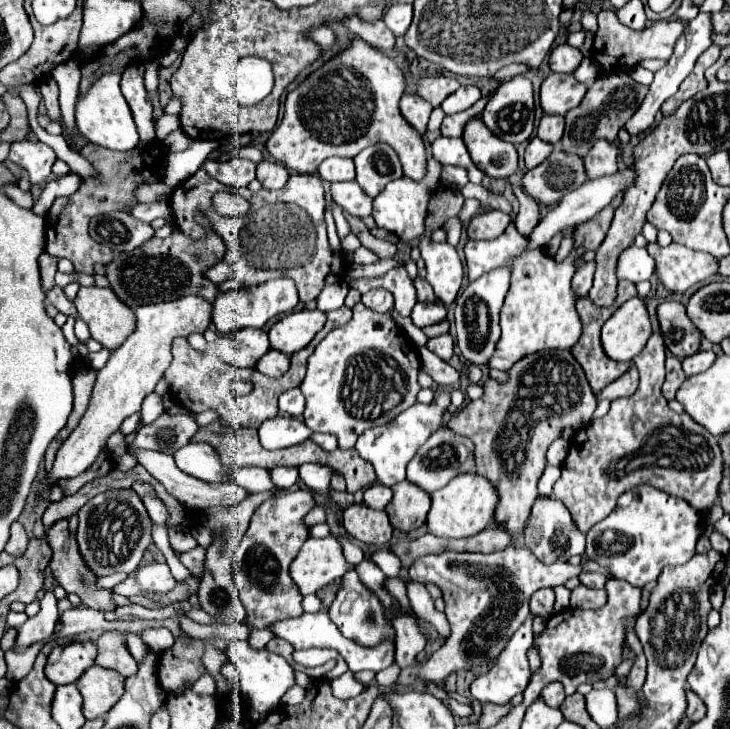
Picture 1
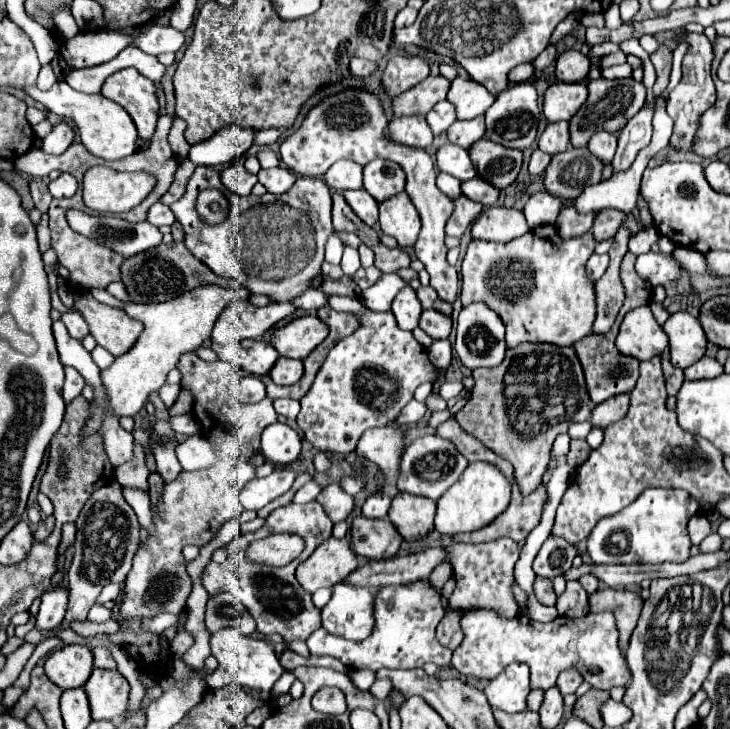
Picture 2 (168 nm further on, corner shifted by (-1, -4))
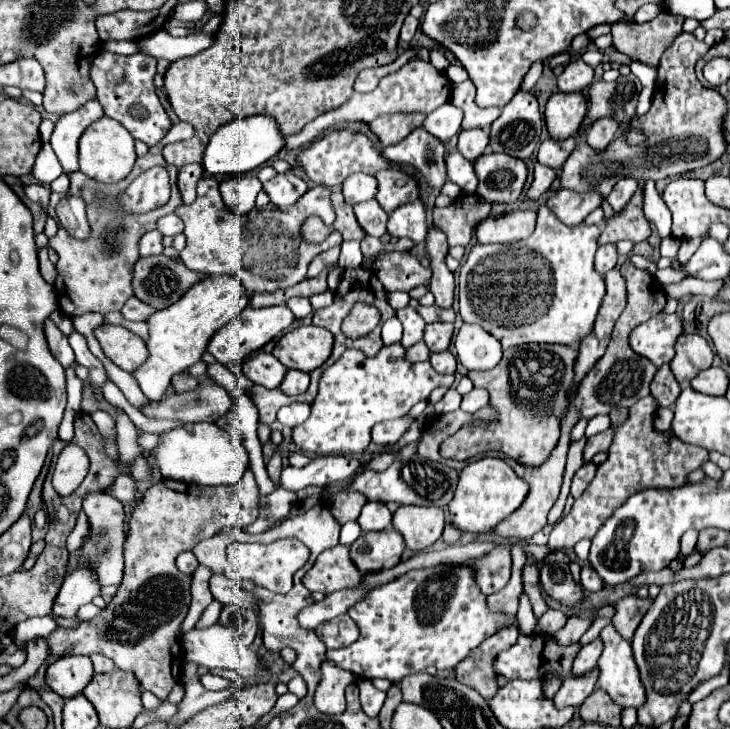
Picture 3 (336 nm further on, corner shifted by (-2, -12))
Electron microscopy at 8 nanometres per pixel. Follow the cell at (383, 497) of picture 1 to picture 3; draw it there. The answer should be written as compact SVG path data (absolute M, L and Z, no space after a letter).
M367 502L359 516L359 526L363 532L385 530L391 526L391 512L383 502Z

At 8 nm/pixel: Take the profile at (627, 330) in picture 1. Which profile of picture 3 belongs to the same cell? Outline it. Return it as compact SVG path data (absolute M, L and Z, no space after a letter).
M661 312L633 328L629 334L629 346L659 368L661 364L671 362L675 354L673 344L681 332L681 318L677 314Z

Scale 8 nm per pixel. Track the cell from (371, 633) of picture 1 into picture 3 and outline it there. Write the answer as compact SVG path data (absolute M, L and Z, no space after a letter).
M343 614L337 616L335 620L319 624L317 636L325 642L327 648L343 648L353 644L359 638L359 628L349 614Z

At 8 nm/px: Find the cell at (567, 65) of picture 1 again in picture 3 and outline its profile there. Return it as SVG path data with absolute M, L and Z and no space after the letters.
M581 58L573 60L565 66L559 76L559 90L561 92L581 92L593 82L593 68L587 66Z

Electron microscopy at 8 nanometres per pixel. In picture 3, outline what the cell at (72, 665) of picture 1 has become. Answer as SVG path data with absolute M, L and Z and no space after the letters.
M61 656L49 664L45 682L63 698L73 698L85 690L93 678L93 664L89 656Z

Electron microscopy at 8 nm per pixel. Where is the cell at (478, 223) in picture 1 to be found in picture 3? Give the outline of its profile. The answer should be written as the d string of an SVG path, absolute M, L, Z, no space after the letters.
M513 210L503 216L489 216L477 226L475 236L479 244L525 240L533 234L535 220L537 212L533 210Z

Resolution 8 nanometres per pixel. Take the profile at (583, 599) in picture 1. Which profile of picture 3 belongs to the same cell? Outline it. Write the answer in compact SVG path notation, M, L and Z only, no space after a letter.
M625 596L613 604L615 614L613 614L611 622L625 640L633 638L633 632L637 630L639 622L645 616L645 612L649 610L649 606L651 606L651 600L639 598L639 596Z

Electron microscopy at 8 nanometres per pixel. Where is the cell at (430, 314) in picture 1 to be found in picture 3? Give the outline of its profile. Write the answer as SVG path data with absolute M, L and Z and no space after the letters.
M433 322L425 326L425 344L431 352L441 352L449 348L453 336L453 324L445 324L445 322Z

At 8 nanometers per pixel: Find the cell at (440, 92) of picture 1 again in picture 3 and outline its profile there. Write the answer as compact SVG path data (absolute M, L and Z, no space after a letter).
M411 112L411 114L389 114L381 116L371 122L371 130L379 136L381 144L395 144L403 140L411 130L421 126L425 120L423 112Z

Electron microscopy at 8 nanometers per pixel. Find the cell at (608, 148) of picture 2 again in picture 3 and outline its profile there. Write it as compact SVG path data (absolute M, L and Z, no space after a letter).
M611 118L597 120L587 132L587 144L595 152L605 152L607 146L613 142L617 128L619 128L619 124L615 124L615 120L611 120Z

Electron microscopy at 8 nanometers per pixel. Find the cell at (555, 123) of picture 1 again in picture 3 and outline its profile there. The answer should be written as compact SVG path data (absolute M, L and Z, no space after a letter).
M547 138L537 150L537 162L553 170L559 170L567 160L567 156L573 152L573 148L575 148L575 138L565 138L565 140Z

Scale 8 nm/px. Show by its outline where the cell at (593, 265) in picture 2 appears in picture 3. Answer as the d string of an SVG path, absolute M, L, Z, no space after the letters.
M609 244L609 246L599 246L597 256L595 256L595 270L603 276L603 274L607 274L611 268L617 266L617 260L619 260L619 254L617 254L617 250L615 250L613 244Z

